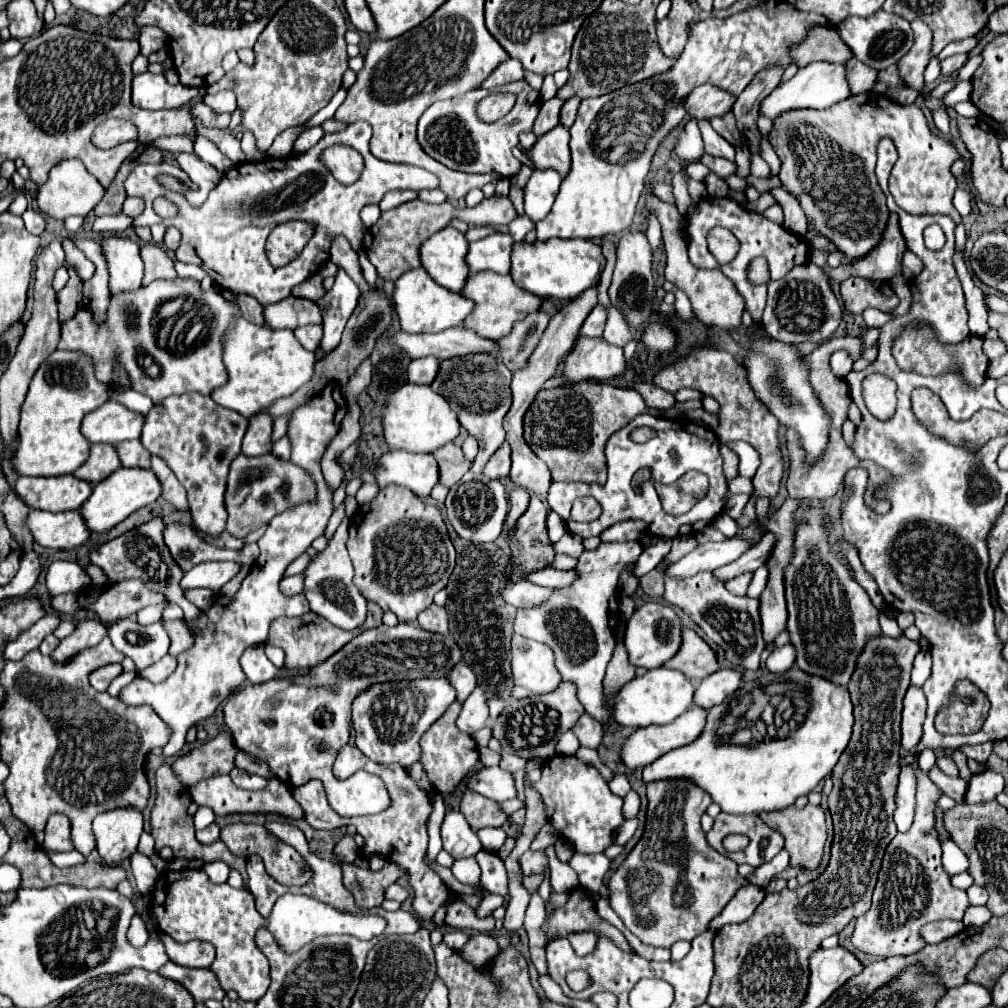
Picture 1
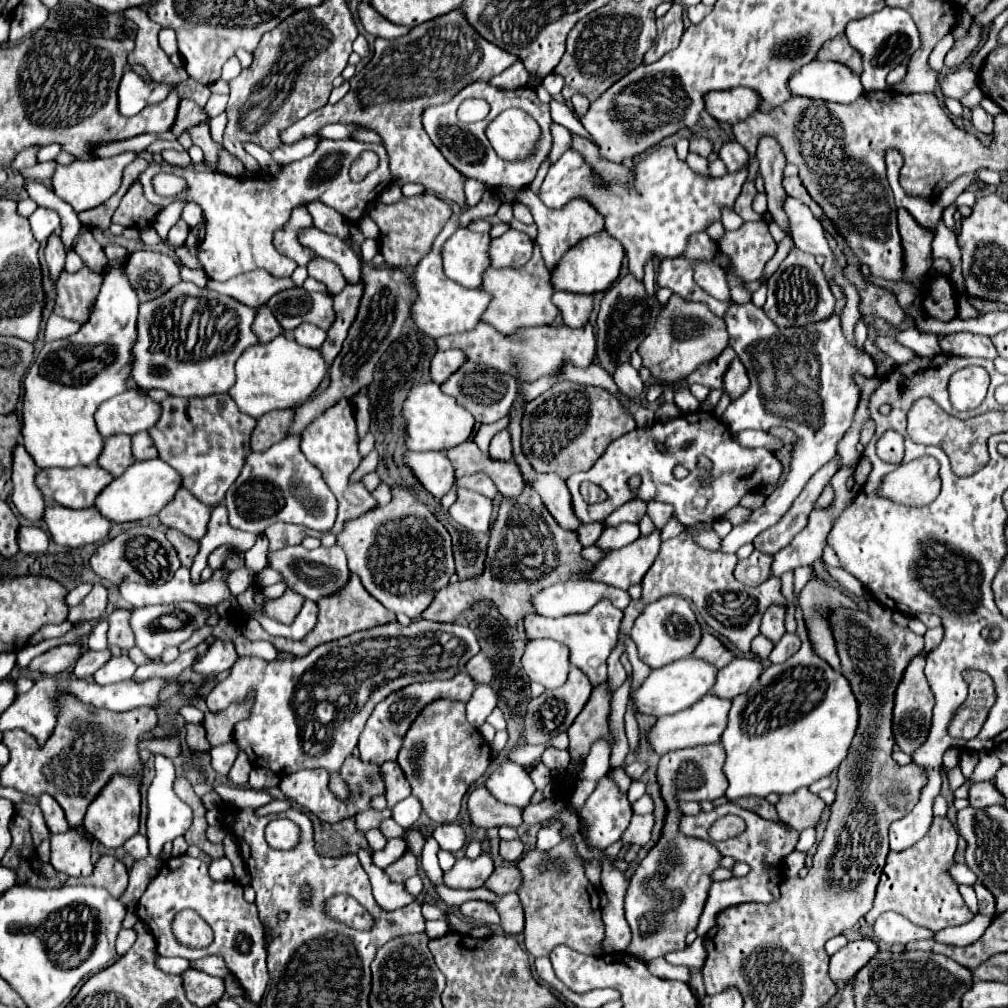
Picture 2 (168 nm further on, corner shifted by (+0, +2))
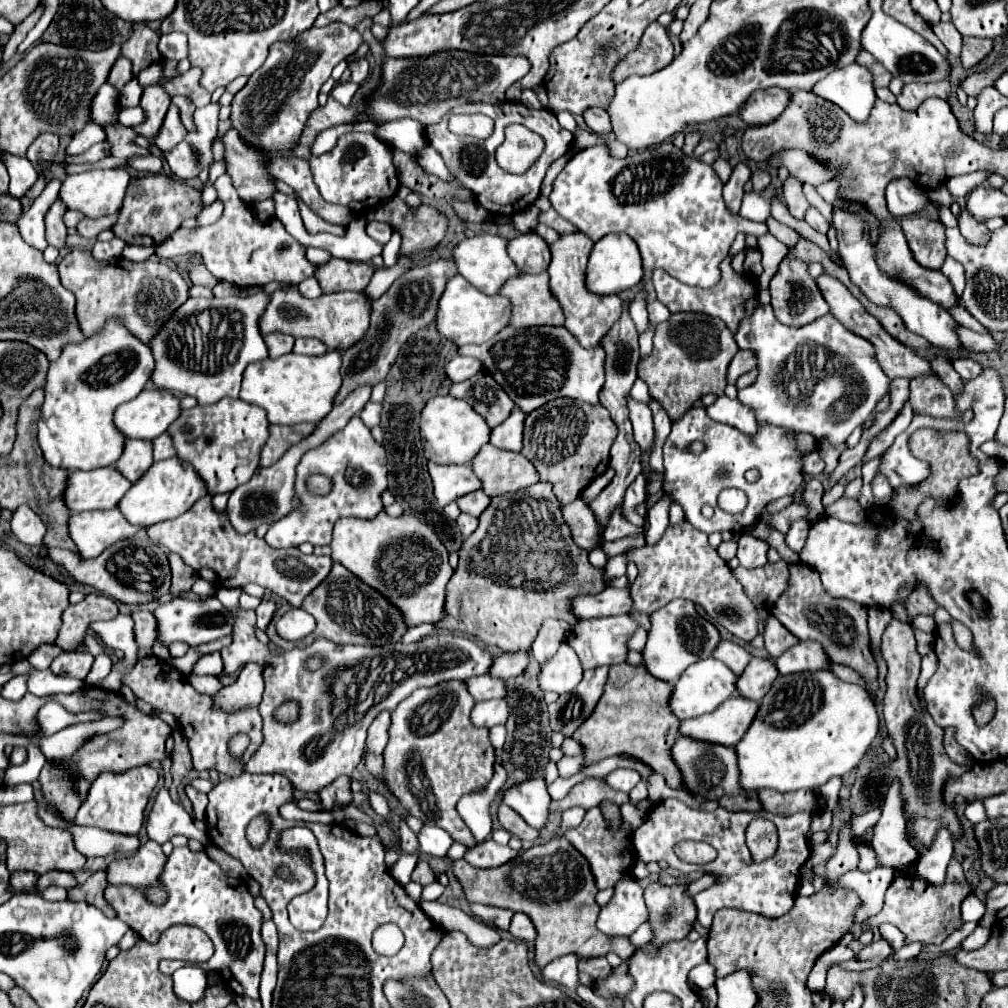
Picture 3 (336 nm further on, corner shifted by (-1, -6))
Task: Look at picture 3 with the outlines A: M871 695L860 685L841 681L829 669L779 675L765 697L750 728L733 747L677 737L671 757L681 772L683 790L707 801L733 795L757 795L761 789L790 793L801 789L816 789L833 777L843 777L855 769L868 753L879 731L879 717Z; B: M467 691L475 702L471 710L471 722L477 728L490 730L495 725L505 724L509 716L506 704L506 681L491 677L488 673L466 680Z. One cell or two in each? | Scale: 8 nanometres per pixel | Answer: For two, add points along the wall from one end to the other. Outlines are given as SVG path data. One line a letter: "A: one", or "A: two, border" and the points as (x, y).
A: two, border (733, 747), (738, 771), (738, 783), (745, 793)
B: two, border (504, 698), (489, 698), (475, 702)

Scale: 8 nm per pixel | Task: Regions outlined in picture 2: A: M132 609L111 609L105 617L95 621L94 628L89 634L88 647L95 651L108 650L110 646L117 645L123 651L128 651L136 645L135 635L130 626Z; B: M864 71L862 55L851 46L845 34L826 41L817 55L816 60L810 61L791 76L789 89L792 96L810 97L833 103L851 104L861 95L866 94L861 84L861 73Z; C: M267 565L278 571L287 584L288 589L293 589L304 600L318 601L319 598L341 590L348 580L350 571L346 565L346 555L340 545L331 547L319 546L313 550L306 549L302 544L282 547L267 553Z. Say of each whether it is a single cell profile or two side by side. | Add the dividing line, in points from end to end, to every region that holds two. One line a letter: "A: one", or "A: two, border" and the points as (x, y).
A: two, border (105, 617), (107, 624), (106, 637), (110, 645)
B: two, border (816, 60), (837, 60), (846, 64), (859, 76)
C: one

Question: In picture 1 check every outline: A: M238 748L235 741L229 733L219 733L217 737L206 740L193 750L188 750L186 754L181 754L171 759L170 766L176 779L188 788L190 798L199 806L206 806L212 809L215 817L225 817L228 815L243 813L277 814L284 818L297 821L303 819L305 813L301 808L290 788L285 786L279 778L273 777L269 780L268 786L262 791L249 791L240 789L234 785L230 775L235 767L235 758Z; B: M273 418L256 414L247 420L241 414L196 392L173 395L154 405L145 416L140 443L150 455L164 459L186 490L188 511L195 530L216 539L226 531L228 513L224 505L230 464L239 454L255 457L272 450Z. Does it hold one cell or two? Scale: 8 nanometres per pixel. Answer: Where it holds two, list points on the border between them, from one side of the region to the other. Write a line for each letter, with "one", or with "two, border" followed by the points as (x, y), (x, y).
A: two, border (227, 774), (215, 774), (202, 778), (188, 788)
B: two, border (248, 420), (247, 428), (240, 444), (241, 453)

